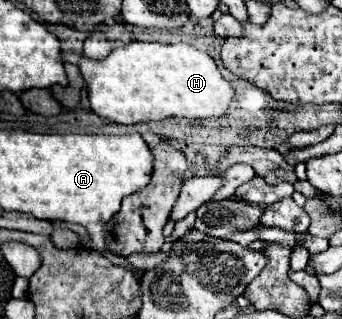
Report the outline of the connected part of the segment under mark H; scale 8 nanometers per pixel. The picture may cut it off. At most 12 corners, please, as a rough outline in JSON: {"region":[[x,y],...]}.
{"region":[[189,43],[81,57],[111,123],[225,115],[233,87]]}

